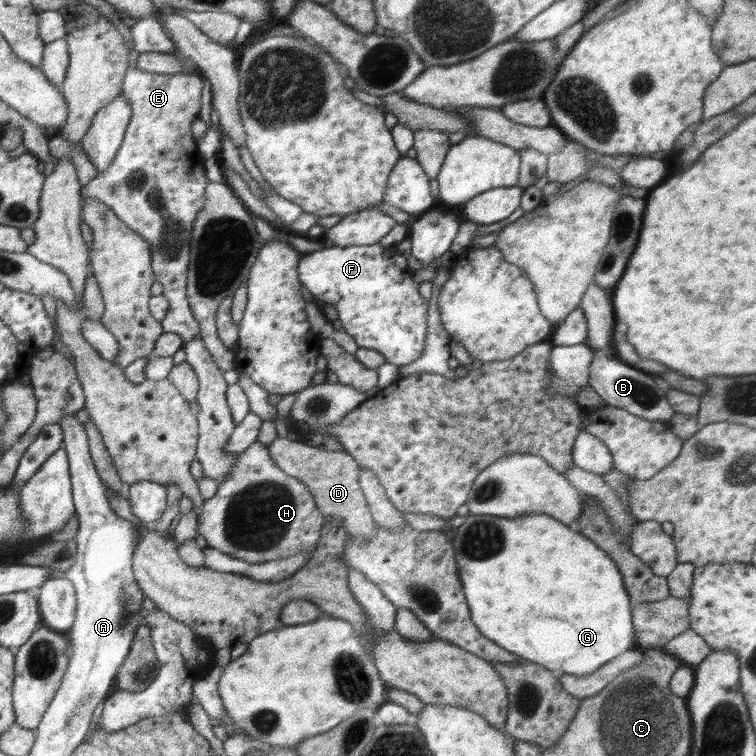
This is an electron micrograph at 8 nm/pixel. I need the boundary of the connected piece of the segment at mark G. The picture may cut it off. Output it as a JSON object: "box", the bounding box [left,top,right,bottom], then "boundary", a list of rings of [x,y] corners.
{"box":[450,514,634,674],"boundary":[[[469,514],[465,522],[450,533],[454,547],[454,558],[459,569],[459,579],[466,602],[470,609],[470,618],[476,628],[501,648],[520,656],[523,660],[532,661],[557,674],[592,674],[610,662],[613,658],[634,649],[634,623],[632,623],[632,604],[628,589],[624,587],[624,575],[619,570],[619,560],[612,560],[611,555],[601,549],[595,542],[583,534],[570,529],[569,525],[546,514],[524,514],[516,518],[494,517],[493,515]]]}

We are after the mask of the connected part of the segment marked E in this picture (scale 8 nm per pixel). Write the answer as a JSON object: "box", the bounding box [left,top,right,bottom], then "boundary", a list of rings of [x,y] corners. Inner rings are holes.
{"box":[81,62,209,342],"boundary":[[[130,62],[124,74],[122,92],[132,105],[132,118],[128,122],[126,134],[110,166],[81,188],[81,199],[94,197],[102,201],[124,224],[148,241],[152,249],[152,271],[164,287],[162,295],[170,302],[166,318],[160,323],[163,333],[179,333],[182,341],[190,342],[200,333],[198,322],[193,318],[186,299],[190,239],[196,214],[206,203],[204,191],[209,181],[204,172],[204,158],[198,152],[197,141],[192,137],[191,130],[192,122],[200,112],[203,77],[200,74],[156,74],[142,71]]]}

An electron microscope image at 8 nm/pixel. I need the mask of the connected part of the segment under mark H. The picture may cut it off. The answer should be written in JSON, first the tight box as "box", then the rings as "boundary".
{"box":[196,437,324,564],"boundary":[[[260,437],[240,453],[236,464],[232,466],[232,472],[219,482],[217,493],[204,501],[196,530],[197,536],[202,536],[208,547],[212,546],[222,553],[243,558],[249,563],[260,564],[292,557],[300,551],[310,553],[310,549],[317,547],[320,540],[324,517],[322,511],[316,507],[308,486],[276,466],[270,458],[267,445]]]}

